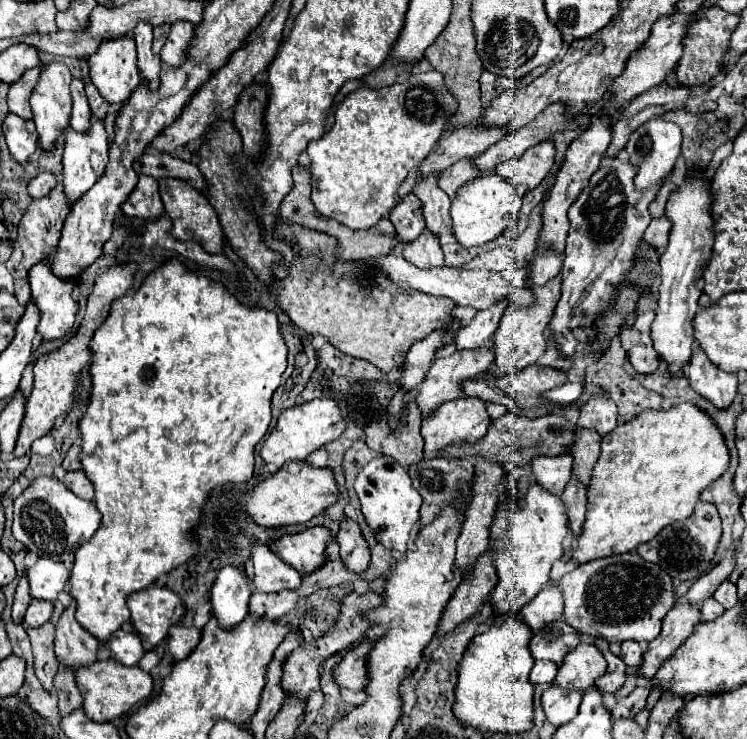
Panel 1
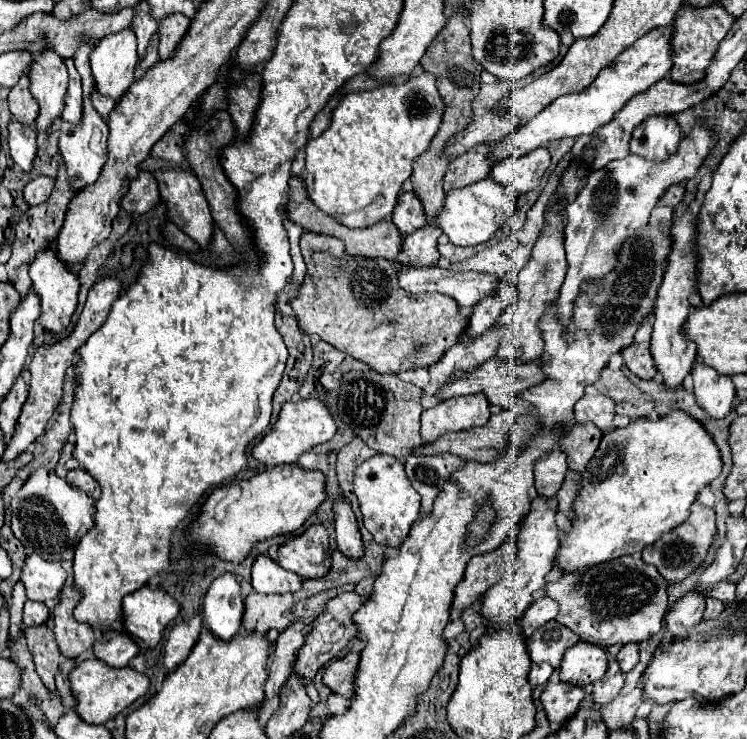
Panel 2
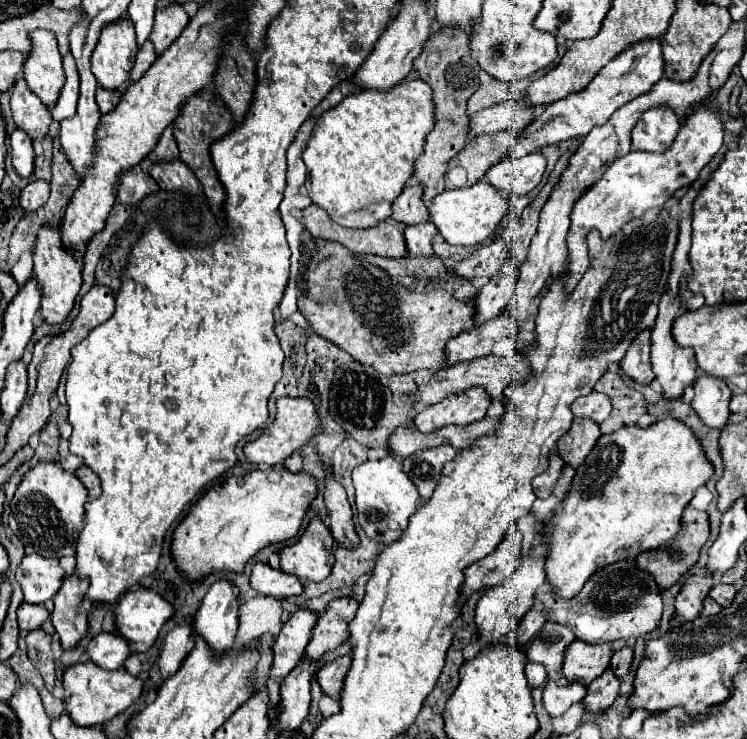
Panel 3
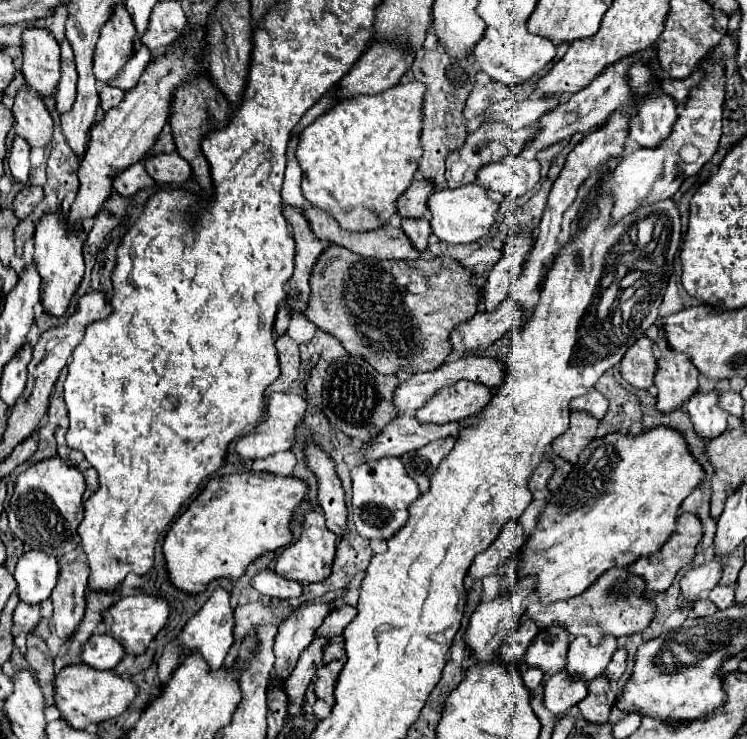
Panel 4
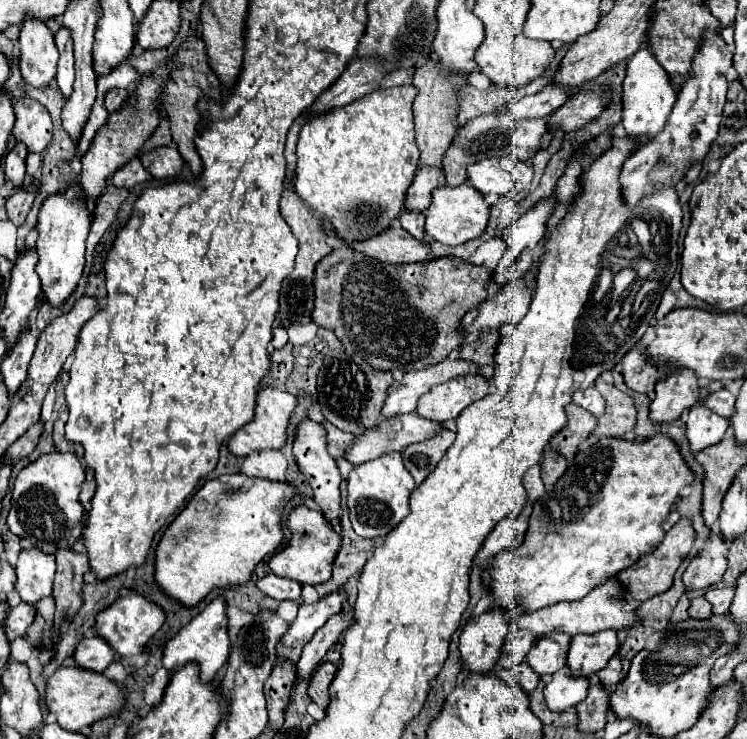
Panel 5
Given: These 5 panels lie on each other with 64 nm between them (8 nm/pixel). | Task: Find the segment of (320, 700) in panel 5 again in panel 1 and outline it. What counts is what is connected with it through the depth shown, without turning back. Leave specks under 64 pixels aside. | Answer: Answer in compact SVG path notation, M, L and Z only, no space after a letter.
M362 640L358 646L346 652L342 662L334 668L334 680L340 688L362 690L368 684L368 654L374 648L374 640Z

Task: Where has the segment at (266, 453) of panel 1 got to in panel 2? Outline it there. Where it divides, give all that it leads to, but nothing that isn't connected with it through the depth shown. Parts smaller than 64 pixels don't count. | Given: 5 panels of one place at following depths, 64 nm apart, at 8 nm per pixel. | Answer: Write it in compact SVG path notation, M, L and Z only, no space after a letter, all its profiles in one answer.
M302 400L302 402L286 402L282 406L282 412L272 426L272 430L256 444L252 450L252 456L260 460L266 466L278 466L278 464L292 464L300 458L300 454L310 452L314 446L324 444L336 434L338 426L334 416L330 414L328 406L322 400Z

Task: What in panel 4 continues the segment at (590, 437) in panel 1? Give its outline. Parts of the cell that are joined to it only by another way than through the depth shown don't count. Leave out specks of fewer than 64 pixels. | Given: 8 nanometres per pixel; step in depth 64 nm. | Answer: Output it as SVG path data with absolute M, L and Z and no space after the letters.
M572 412L568 432L564 432L552 442L554 454L570 464L576 464L580 452L594 440L596 428L598 428L596 418L588 416L586 412Z

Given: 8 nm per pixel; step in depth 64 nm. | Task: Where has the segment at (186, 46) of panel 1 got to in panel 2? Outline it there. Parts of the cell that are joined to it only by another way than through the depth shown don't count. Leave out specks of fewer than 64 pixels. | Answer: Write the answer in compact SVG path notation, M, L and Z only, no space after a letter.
M170 16L170 18L164 18L160 22L160 60L170 60L174 54L176 54L176 48L180 44L180 40L186 36L190 28L190 20L186 16Z

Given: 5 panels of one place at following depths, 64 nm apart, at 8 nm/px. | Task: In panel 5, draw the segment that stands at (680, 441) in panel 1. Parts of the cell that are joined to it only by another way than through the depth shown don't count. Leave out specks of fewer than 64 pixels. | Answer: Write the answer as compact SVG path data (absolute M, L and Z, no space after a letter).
M658 432L656 436L646 438L646 440L624 440L620 436L616 436L616 438L600 438L598 444L592 444L590 448L580 450L576 454L576 458L570 462L566 474L554 484L552 490L546 492L544 498L540 498L536 502L534 512L530 516L530 524L528 524L524 542L520 546L516 546L516 548L508 548L508 550L500 552L500 556L496 556L496 560L492 562L490 588L494 592L494 606L502 606L506 610L524 608L526 612L532 612L532 610L538 610L538 608L544 608L544 606L550 606L550 604L558 604L558 602L564 602L564 600L572 602L572 600L584 598L596 584L602 584L608 576L616 574L616 572L622 572L624 568L628 568L630 564L634 564L636 560L640 560L642 556L646 556L648 552L654 552L658 548L658 544L666 536L666 530L662 528L662 524L668 518L668 514L674 508L674 504L680 500L680 490L690 486L692 480L694 480L694 474L692 474L688 462L684 460L684 456L680 454L676 442L672 438L668 438L666 434L662 434L662 432Z

